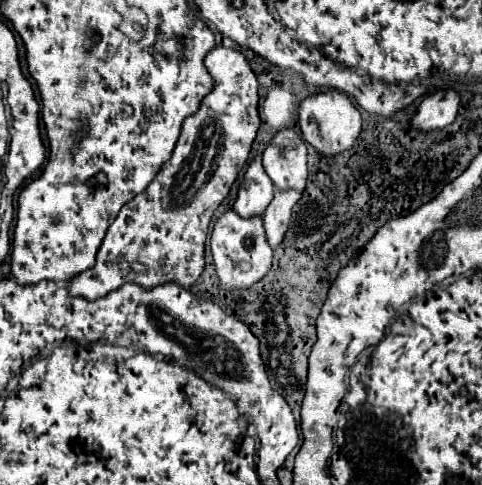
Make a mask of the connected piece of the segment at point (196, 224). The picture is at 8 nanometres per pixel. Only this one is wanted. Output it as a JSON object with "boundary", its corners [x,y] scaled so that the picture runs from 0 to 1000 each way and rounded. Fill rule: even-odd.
{"boundary":[[[452,95],[423,132],[444,161],[444,186],[419,206],[415,227],[382,247],[361,318],[324,371],[249,433],[216,487],[195,553],[149,573],[141,586],[149,610],[199,619],[261,581],[282,581],[295,594],[369,581],[394,594],[419,565],[423,495],[440,441],[510,338],[539,260],[535,165],[515,124],[494,103]]]}

